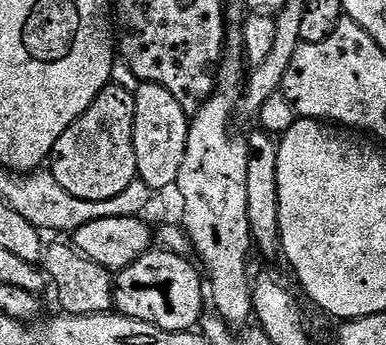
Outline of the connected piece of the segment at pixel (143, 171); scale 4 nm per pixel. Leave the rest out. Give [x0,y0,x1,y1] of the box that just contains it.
[133,83,189,190]

